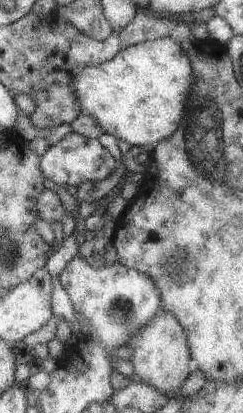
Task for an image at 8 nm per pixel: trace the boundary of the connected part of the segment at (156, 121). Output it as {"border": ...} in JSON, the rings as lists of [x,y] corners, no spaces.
{"border":[[[154,39],[146,42],[139,40],[137,44],[122,48],[113,59],[105,63],[83,67],[73,77],[69,87],[73,89],[82,112],[93,117],[93,121],[101,125],[103,133],[141,147],[147,143],[156,145],[163,137],[169,137],[177,131],[181,119],[187,114],[188,100],[196,98],[192,93],[195,85],[196,74],[179,42],[174,39]]]}

